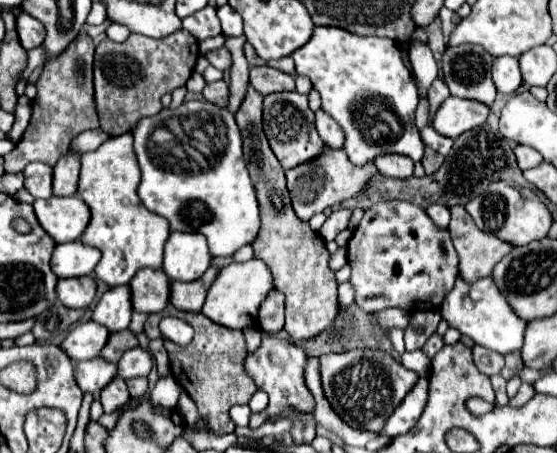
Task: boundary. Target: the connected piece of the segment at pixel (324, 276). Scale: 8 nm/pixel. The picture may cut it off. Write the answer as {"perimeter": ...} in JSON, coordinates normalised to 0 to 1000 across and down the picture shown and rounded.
{"perimeter":[[[443,196],[429,245],[422,249],[433,298],[443,369],[461,422],[469,461],[469,510],[454,532],[458,567],[476,576],[494,611],[494,634],[512,651],[512,731],[522,748],[558,748],[587,726],[605,687],[605,620],[601,603],[591,594],[591,554],[573,514],[566,514],[555,492],[533,483],[522,439],[512,413],[512,373],[490,342],[479,302],[469,280],[472,210]]]}

